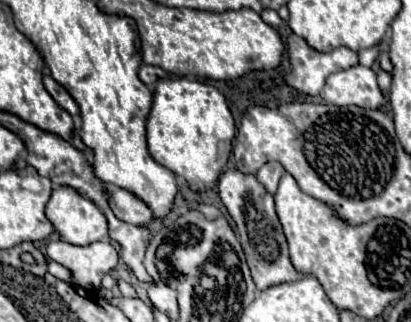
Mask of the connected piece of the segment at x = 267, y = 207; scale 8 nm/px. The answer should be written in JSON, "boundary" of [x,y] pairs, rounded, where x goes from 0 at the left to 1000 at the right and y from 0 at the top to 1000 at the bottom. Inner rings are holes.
{"boundary":[[[550,531],[545,556],[530,562],[530,599],[540,630],[550,637],[560,674],[574,693],[574,711],[589,742],[589,773],[603,811],[603,829],[613,842],[613,866],[628,898],[647,898],[676,879],[715,873],[730,866],[735,848],[715,835],[706,792],[701,792],[701,761],[696,736],[686,724],[686,699],[676,686],[676,668],[667,655],[667,618],[647,593],[637,568],[628,568],[623,543],[613,537],[589,537],[589,531]]]}

